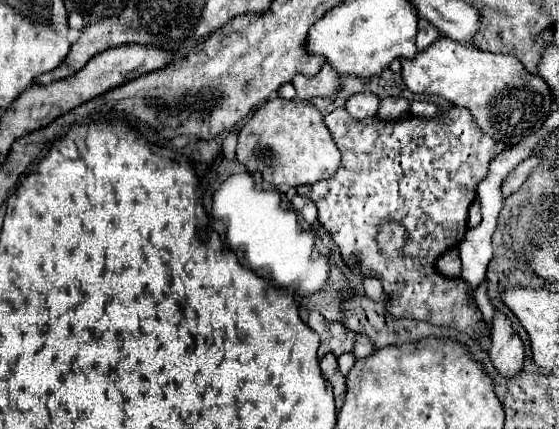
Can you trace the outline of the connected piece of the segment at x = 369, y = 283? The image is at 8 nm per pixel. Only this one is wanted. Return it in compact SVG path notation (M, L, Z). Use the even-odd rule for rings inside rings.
M364 277L364 293L366 293L372 301L382 301L382 303L386 303L382 283L380 283L376 277Z

